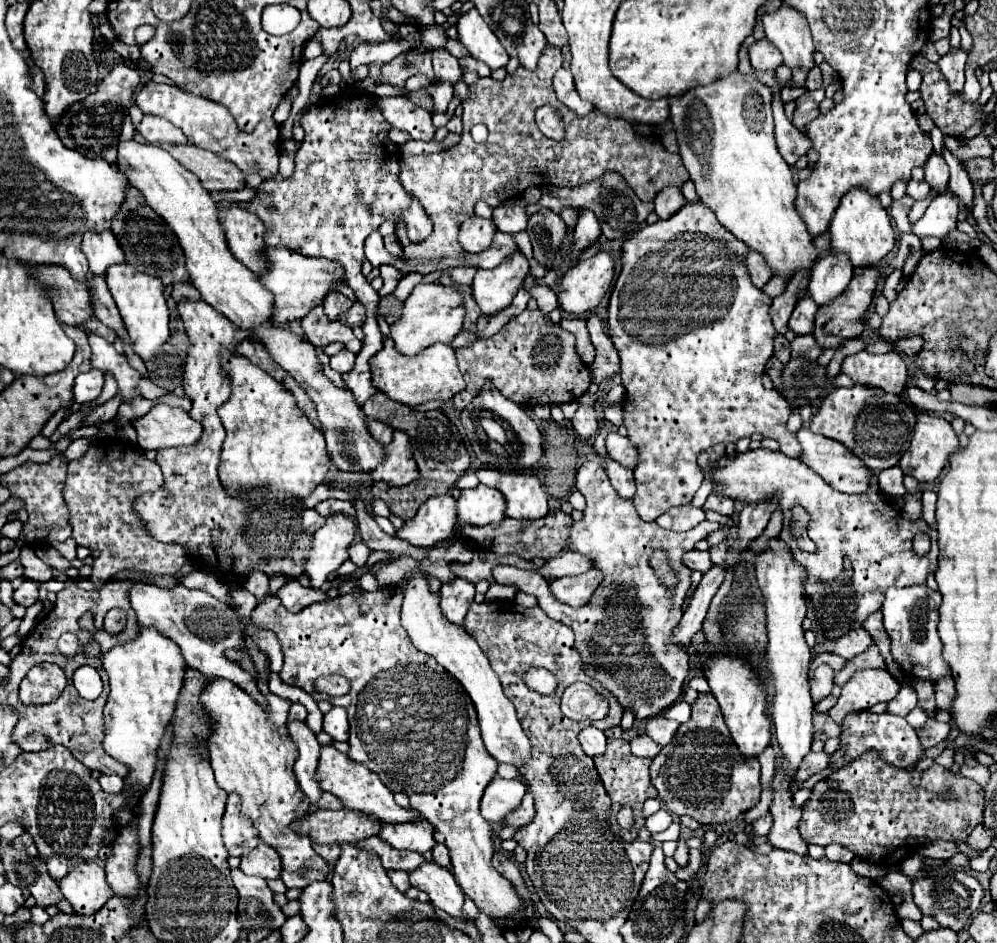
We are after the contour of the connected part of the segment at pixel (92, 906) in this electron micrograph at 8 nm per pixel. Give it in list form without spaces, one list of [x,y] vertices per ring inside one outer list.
[[[81,862],[67,876],[59,880],[59,888],[65,900],[81,916],[91,916],[103,908],[113,896],[105,880],[105,870],[97,862]]]

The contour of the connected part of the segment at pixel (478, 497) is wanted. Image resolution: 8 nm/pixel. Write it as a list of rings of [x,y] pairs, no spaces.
[[[479,484],[477,488],[463,490],[457,500],[459,520],[485,526],[491,522],[501,522],[505,518],[505,498],[499,490]]]

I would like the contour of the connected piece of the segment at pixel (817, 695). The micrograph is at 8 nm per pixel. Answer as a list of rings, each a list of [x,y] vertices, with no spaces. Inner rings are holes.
[[[821,664],[811,674],[811,694],[813,702],[821,702],[825,696],[831,694],[833,688],[833,668],[829,664]]]

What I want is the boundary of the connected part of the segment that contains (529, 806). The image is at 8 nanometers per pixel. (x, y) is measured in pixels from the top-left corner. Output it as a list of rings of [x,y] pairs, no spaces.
[[[531,792],[525,794],[523,802],[515,808],[515,814],[511,814],[511,818],[507,818],[507,822],[503,822],[503,826],[525,826],[527,822],[531,822],[535,816],[535,808],[533,808],[533,796]]]

